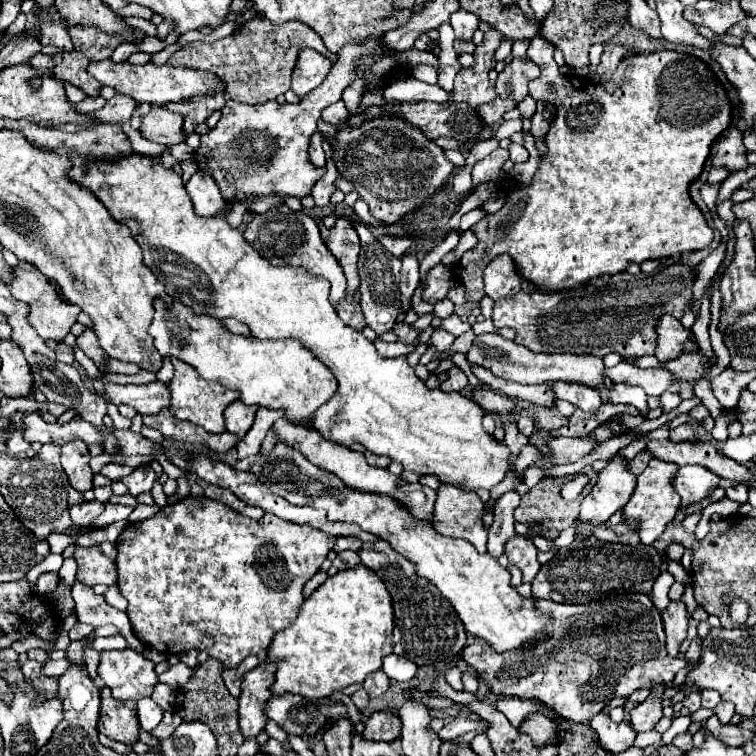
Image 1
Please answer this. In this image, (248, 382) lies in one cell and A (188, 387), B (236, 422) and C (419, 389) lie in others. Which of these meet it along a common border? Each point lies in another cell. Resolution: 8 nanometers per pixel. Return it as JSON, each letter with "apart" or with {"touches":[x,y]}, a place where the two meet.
{"A":{"touches":[205,378]},"B":{"touches":[247,404]},"C":{"touches":[316,358]}}

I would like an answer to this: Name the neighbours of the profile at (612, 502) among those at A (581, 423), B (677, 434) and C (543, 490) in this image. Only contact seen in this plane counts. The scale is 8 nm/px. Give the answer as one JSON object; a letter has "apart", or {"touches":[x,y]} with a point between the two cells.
{"A":"apart","B":"apart","C":{"touches":[579,512]}}

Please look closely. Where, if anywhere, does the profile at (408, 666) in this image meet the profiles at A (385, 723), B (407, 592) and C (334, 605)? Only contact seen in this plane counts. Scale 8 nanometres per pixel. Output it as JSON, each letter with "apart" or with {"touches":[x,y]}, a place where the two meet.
{"A":"apart","B":{"touches":[406,656]},"C":{"touches":[383,659]}}

